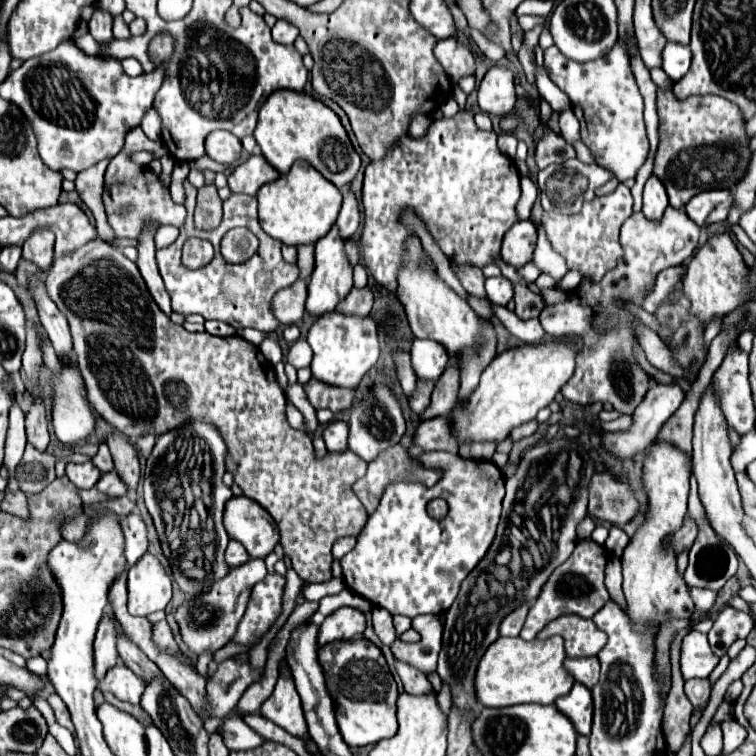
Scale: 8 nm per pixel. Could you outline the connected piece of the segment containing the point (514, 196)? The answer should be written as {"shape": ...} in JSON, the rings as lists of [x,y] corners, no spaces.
{"shape":[[[460,110],[452,118],[434,120],[428,126],[426,136],[414,138],[404,134],[398,142],[386,152],[386,156],[378,162],[370,162],[366,166],[364,188],[362,188],[362,204],[364,204],[364,230],[360,238],[362,262],[368,272],[388,290],[396,290],[396,274],[402,262],[404,240],[414,232],[400,224],[402,208],[410,206],[414,212],[426,222],[428,232],[434,236],[440,250],[454,264],[472,264],[486,266],[494,262],[494,256],[500,254],[500,242],[504,234],[516,224],[514,206],[520,198],[520,174],[512,158],[502,154],[496,146],[496,132],[480,130],[474,122],[474,114],[470,110]]]}

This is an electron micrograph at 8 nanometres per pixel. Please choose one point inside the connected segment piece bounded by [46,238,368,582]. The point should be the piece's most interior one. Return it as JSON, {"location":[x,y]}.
{"location":[144,374]}

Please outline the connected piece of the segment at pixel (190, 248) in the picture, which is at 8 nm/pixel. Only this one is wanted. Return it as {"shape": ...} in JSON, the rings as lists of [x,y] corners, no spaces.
{"shape":[[[188,238],[184,244],[184,264],[186,266],[206,266],[214,258],[212,244],[200,238]]]}

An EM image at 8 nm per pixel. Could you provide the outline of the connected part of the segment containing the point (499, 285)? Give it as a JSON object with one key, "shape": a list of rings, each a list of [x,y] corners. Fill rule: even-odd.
{"shape":[[[504,276],[486,280],[486,294],[488,294],[488,300],[494,304],[506,306],[512,300],[512,290],[514,290],[512,282]]]}

